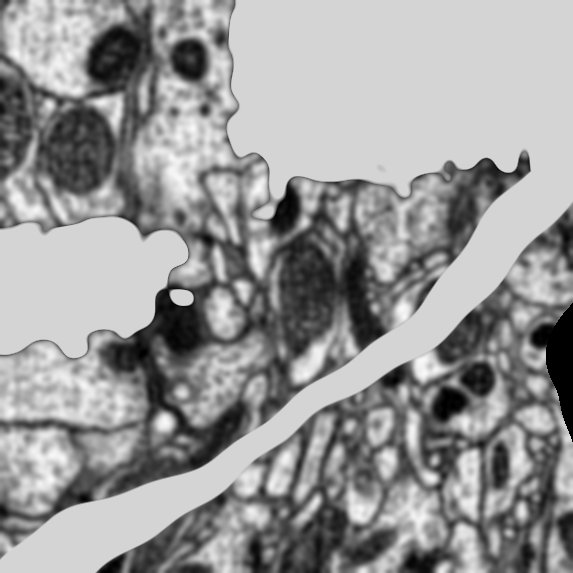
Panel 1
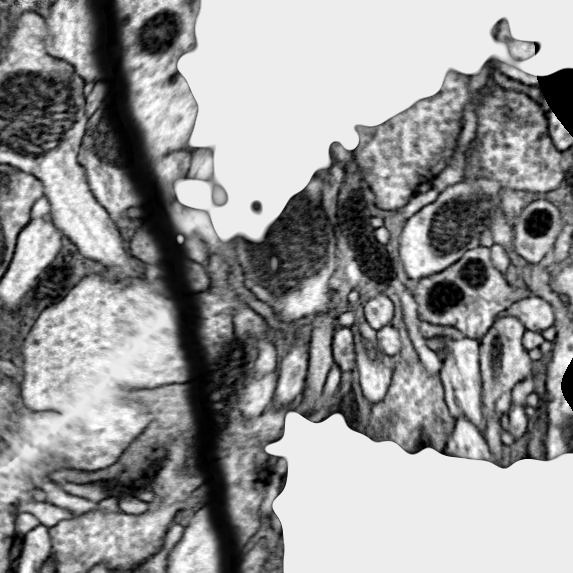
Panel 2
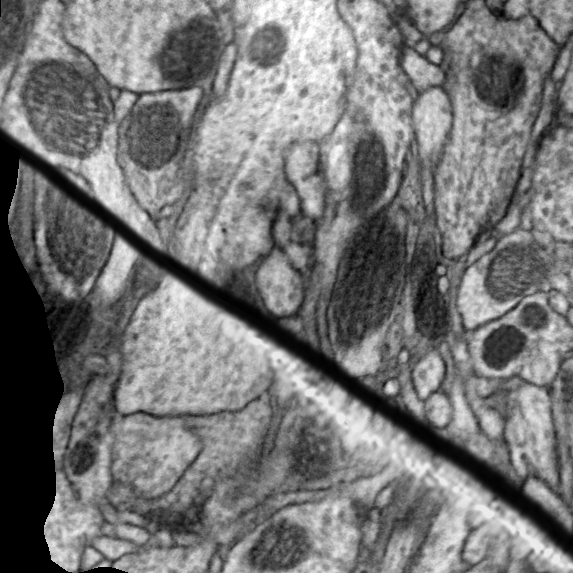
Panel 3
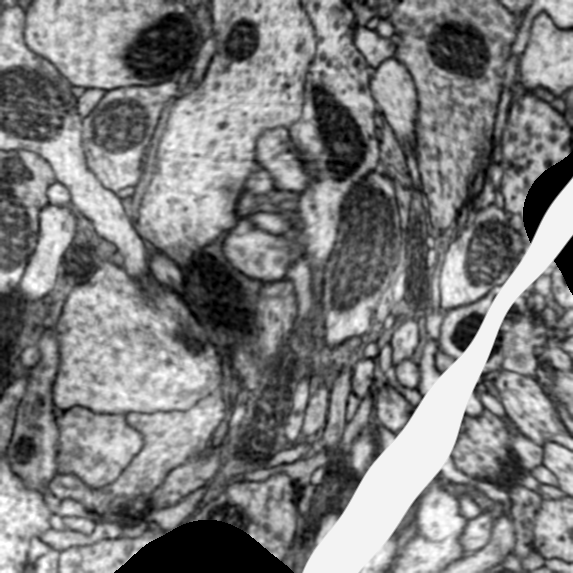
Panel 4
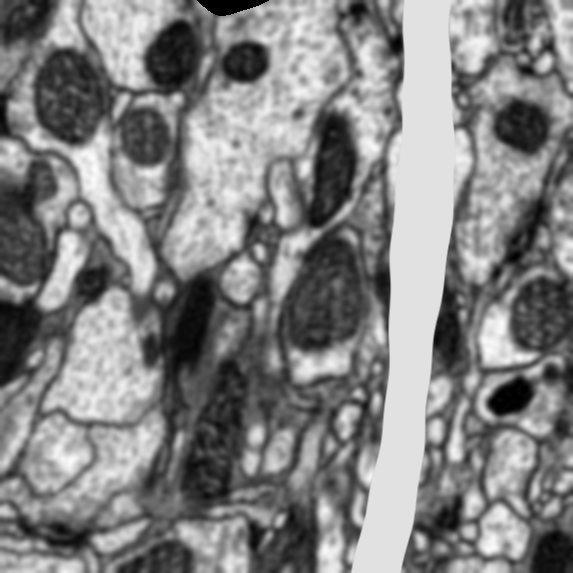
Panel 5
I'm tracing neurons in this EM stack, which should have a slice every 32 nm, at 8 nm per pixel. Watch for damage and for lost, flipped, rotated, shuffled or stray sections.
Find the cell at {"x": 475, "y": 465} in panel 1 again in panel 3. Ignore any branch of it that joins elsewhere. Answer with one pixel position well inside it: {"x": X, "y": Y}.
{"x": 530, "y": 430}

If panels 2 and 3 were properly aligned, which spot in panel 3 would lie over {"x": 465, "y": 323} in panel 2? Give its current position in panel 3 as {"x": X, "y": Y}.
{"x": 531, "y": 369}

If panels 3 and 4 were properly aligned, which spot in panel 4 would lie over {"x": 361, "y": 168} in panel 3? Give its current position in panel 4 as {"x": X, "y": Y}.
{"x": 334, "y": 139}

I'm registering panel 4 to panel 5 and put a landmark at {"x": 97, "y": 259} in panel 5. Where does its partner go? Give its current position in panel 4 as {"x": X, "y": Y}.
{"x": 82, "y": 236}

